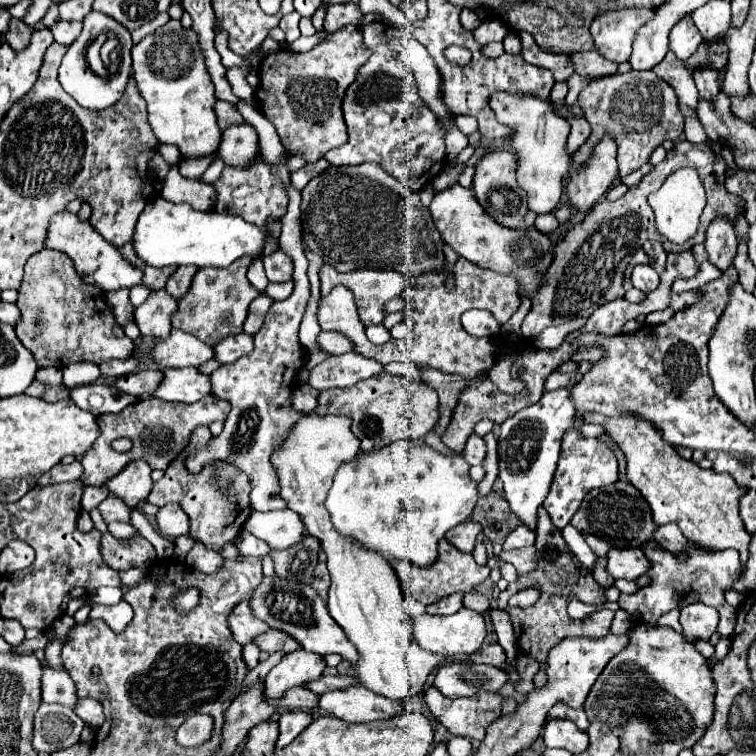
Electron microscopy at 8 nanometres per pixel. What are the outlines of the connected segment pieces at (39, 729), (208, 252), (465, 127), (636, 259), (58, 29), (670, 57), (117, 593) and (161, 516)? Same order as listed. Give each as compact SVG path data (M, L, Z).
M41 704L35 712L33 748L37 752L55 752L79 742L83 730L81 718L61 704Z
M163 198L145 206L133 236L137 256L149 266L229 266L241 256L261 258L265 248L265 230L241 220L241 216L219 212L197 212L187 204L173 204Z
M457 116L455 126L457 126L465 136L469 136L469 134L473 134L473 132L477 130L477 120L475 120L473 116Z
M640 248L639 250L637 250L637 252L635 252L635 254L633 254L633 258L631 258L631 261L625 270L624 278L625 279L630 278L631 272L635 265L637 264L647 264L648 265L649 262L650 262L649 257L643 251L643 249Z
M59 20L59 22L55 22L51 26L51 32L53 32L53 36L55 36L55 40L59 44L69 46L77 38L77 34L81 32L81 28L83 28L81 22L65 22L65 20Z
M667 52L667 56L663 58L663 62L659 62L653 72L669 82L669 86L675 90L679 102L689 104L693 110L697 108L697 88L693 84L693 78L689 74L689 70L685 68L685 64L681 60L677 60L677 56L673 52Z
M99 588L91 600L95 604L117 604L121 600L121 590L119 588Z
M167 504L159 508L157 524L159 524L161 534L169 540L175 540L177 536L189 532L189 516L183 512L179 504Z

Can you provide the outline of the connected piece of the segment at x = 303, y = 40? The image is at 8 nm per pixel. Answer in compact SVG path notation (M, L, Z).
M321 30L317 32L315 36L299 36L295 42L291 42L291 50L293 52L305 52L305 50L311 50L317 42L321 42L327 34Z

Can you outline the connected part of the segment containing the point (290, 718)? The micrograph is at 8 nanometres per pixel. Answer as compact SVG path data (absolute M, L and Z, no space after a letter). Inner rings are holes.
M285 712L279 718L279 738L277 738L277 748L287 746L289 742L293 742L293 738L297 738L309 724L311 724L311 714L307 712Z

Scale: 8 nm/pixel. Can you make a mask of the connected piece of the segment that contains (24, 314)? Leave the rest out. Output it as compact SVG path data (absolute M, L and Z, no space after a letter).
M43 248L27 260L17 306L21 310L21 320L15 326L17 338L33 354L39 368L65 368L83 360L95 364L113 358L125 360L133 352L133 342L105 304L105 292L85 284L77 276L73 260L59 250Z

